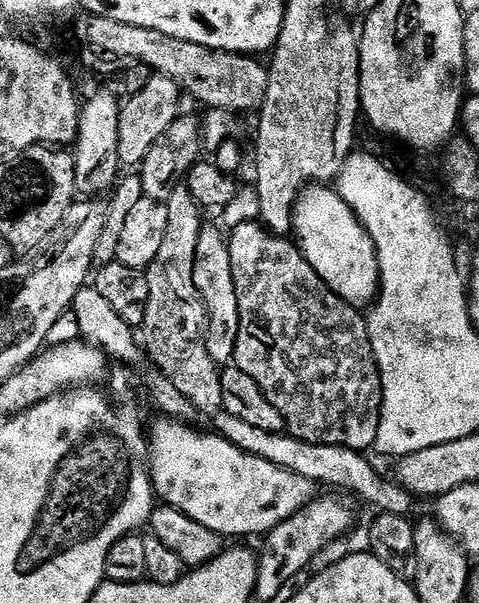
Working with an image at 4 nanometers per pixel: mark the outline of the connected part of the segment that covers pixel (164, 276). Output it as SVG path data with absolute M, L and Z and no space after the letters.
M183 185L172 190L166 204L169 225L165 228L165 241L161 241L157 257L145 268L149 305L145 309L141 343L153 367L184 394L196 412L204 411L211 417L223 410L223 380L217 364L207 356L203 340L207 335L207 310L199 300L197 285L193 285L193 253L197 253L201 209Z

